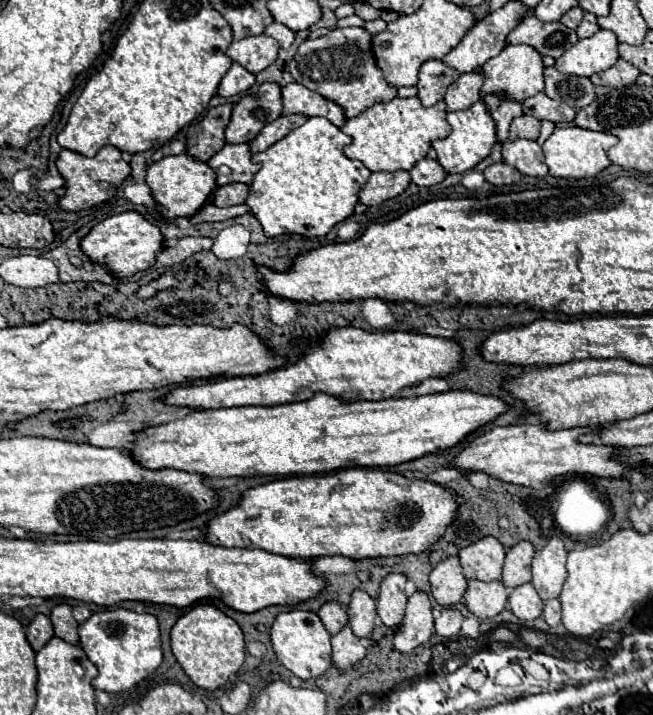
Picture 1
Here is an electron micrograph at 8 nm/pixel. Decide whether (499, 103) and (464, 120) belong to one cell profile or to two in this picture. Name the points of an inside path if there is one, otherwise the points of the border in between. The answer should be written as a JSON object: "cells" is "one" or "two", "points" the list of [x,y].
{"cells":"two","points":[[482,100],[488,105],[488,110],[491,112],[492,118],[495,120],[497,126],[498,142]]}

